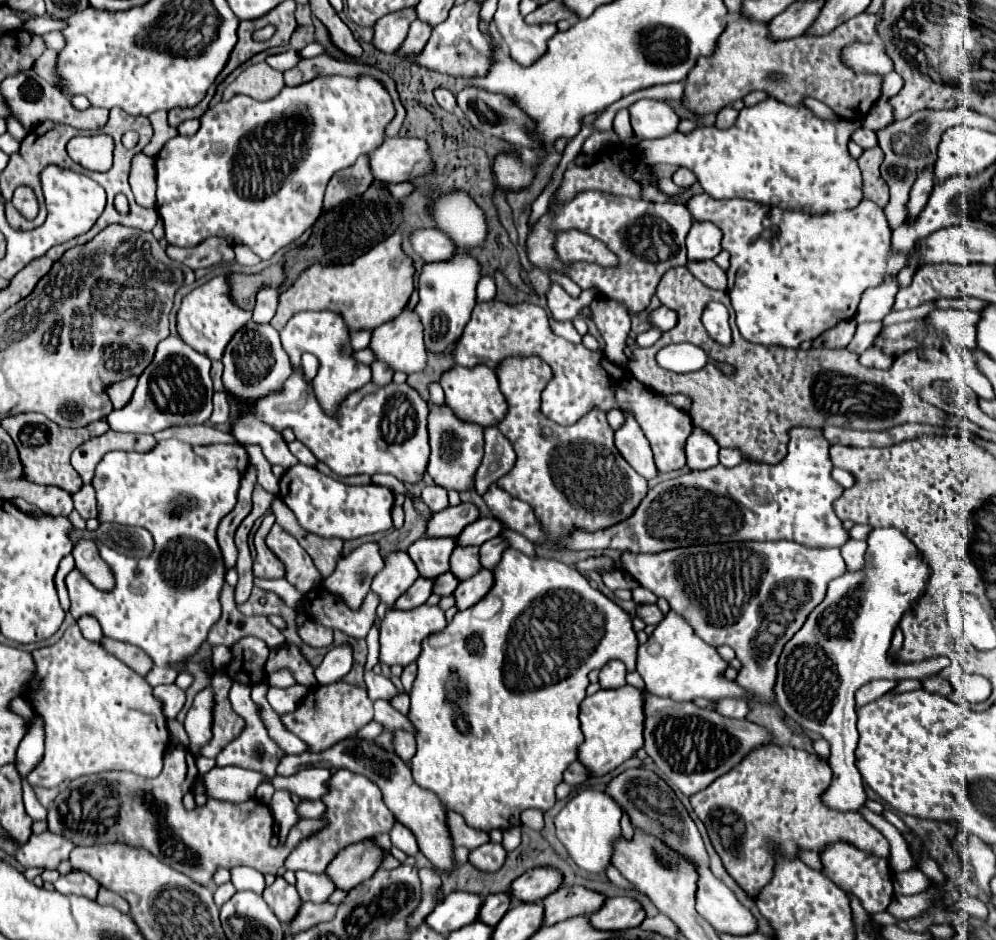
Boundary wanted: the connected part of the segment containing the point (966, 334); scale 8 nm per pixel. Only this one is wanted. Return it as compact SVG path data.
M937 309L929 315L929 323L941 331L951 345L961 345L975 349L975 325L979 323L979 313L959 311L959 309Z

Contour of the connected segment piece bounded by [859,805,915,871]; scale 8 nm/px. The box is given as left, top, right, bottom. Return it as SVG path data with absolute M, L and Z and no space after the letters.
M865 805L859 809L859 813L869 821L873 823L877 829L881 829L881 833L889 839L891 843L891 857L889 857L889 863L891 863L891 869L893 871L909 871L915 867L915 861L911 857L911 851L907 847L907 841L905 837L901 835L901 831L897 831L897 827L893 827L891 823L887 823L881 815L873 813L871 809L867 809Z

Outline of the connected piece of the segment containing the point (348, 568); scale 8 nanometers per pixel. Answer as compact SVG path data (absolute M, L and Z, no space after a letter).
M363 543L351 555L341 557L333 575L323 579L323 589L339 595L349 609L361 609L373 577L383 569L379 543Z

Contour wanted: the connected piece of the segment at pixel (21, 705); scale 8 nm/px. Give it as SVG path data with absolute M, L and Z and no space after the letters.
M17 697L17 699L11 703L11 709L13 709L13 711L17 711L17 715L25 717L27 721L31 721L31 719L33 719L33 709L31 709L31 705L29 705L23 697Z

